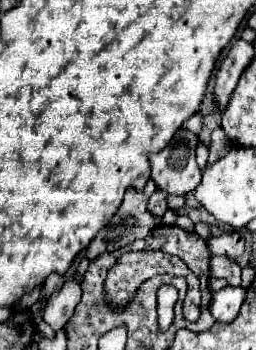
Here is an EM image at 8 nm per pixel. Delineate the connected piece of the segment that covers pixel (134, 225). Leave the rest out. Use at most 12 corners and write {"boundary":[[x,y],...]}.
{"boundary":[[134,188],[110,226],[86,250],[86,258],[146,238],[154,228],[148,198]]}

